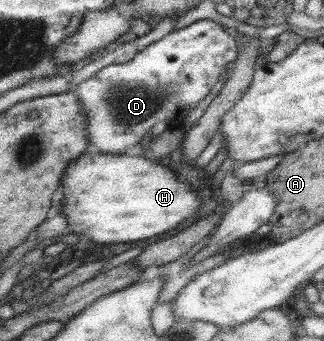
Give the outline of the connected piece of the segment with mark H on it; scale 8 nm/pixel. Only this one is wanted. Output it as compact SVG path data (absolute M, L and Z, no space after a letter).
M137 151L120 154L84 154L71 160L65 167L60 179L62 203L59 214L66 219L67 232L87 237L98 244L116 244L146 240L161 236L184 219L192 218L198 212L202 200L194 194L194 187L180 182L173 171L161 165L157 158L144 156Z

